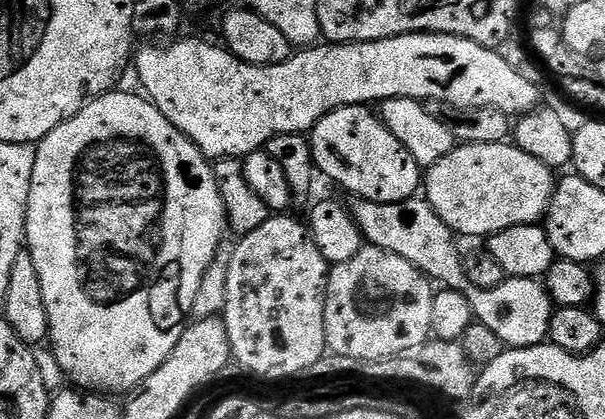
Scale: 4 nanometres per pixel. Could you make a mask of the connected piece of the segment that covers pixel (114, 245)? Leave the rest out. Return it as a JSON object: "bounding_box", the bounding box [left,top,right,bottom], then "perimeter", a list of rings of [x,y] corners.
{"bounding_box":[25,90,227,394],"perimeter":[[[110,90],[90,100],[71,119],[64,120],[36,145],[37,157],[35,170],[31,174],[31,194],[25,227],[27,250],[35,262],[39,286],[43,286],[51,350],[66,377],[70,381],[74,380],[78,389],[92,390],[98,394],[128,393],[148,376],[155,374],[159,366],[163,366],[163,362],[179,342],[182,325],[186,323],[185,315],[188,317],[192,313],[195,294],[199,294],[199,282],[203,280],[207,266],[222,247],[221,235],[226,235],[227,232],[225,207],[215,186],[212,163],[182,132],[175,130],[175,126],[171,126],[171,122],[167,122],[167,118],[163,118],[161,111],[149,103],[144,95],[117,91]]]}

